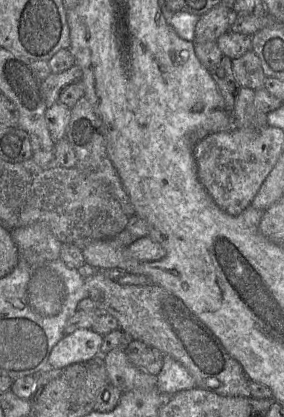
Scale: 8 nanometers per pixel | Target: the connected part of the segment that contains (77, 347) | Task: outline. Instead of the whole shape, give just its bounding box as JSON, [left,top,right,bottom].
[48,329,103,369]

